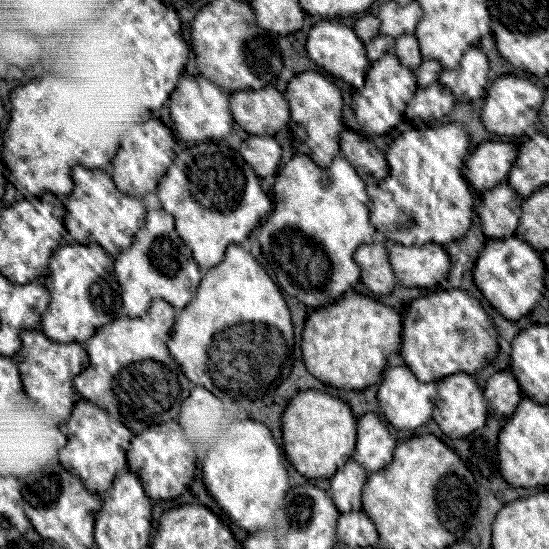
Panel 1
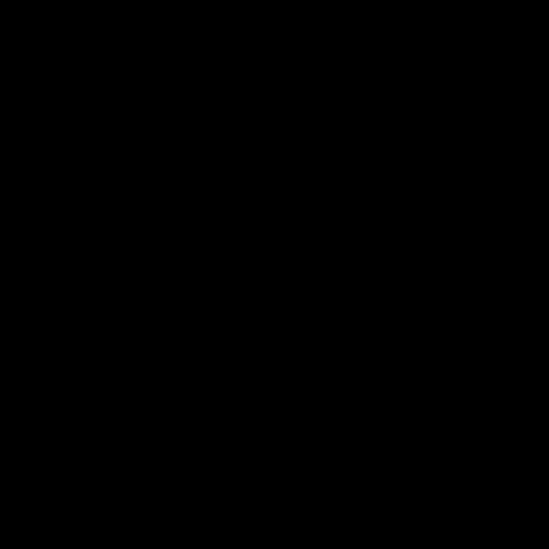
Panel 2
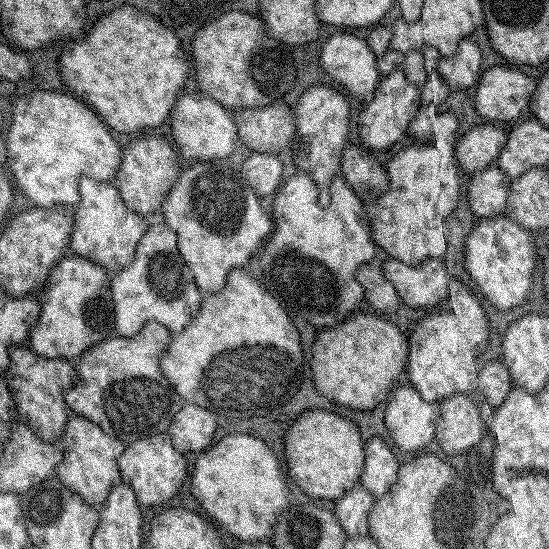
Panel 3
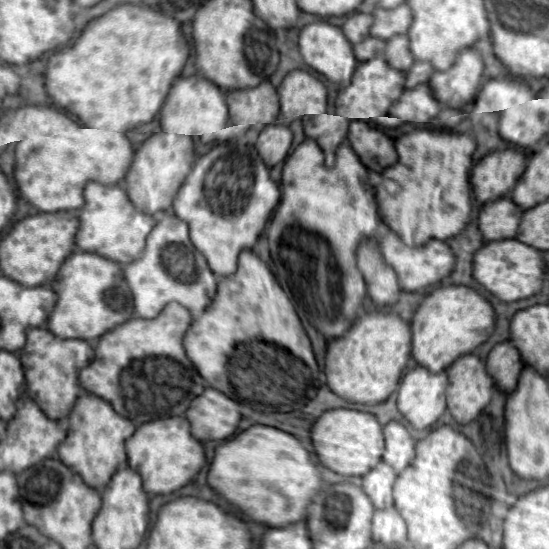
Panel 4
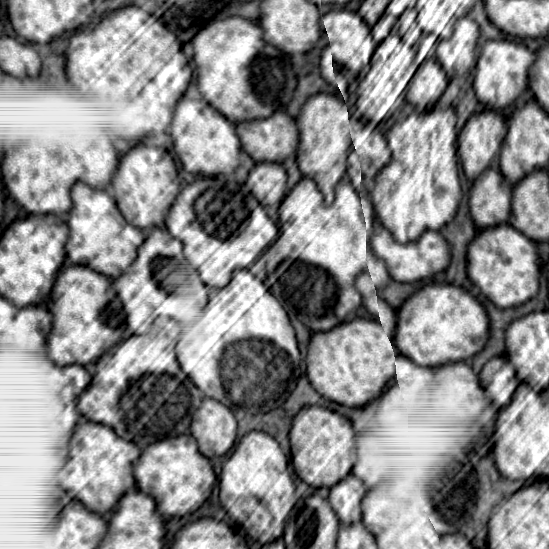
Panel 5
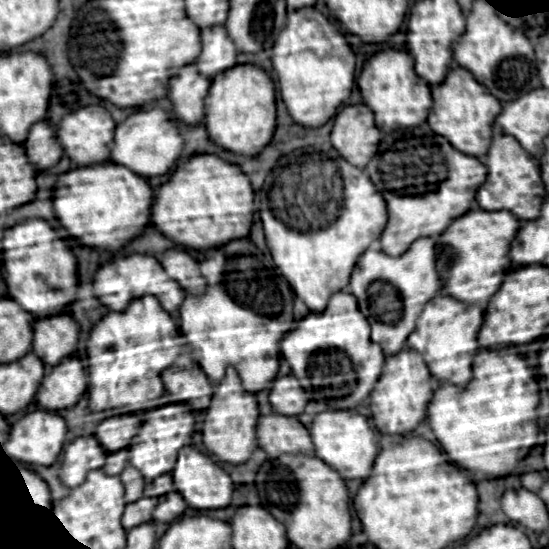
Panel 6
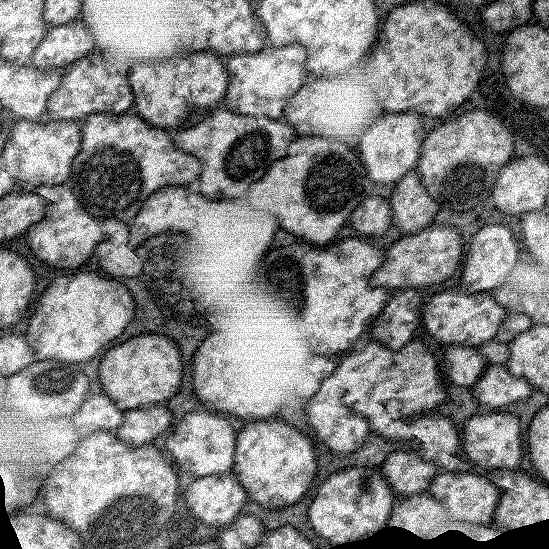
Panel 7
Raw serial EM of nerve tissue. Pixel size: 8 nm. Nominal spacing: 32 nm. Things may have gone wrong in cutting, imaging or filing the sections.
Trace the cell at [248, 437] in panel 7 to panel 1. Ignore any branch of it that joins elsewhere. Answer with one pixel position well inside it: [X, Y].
[447, 332]

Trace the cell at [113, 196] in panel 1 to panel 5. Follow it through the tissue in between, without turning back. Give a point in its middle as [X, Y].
[102, 240]

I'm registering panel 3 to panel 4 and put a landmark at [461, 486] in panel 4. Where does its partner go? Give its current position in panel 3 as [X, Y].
[443, 510]

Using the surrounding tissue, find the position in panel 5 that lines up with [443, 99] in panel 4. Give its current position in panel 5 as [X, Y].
[450, 66]

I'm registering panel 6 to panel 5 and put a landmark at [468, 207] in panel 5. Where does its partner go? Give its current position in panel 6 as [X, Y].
[77, 334]

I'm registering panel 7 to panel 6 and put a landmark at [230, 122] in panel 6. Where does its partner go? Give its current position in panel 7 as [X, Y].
[157, 378]

